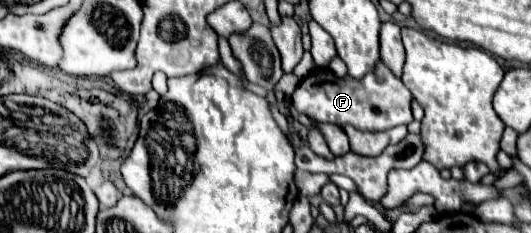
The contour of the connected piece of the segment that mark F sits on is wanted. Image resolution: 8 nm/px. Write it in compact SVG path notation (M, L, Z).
M382 62L362 80L354 80L350 76L340 80L328 68L316 68L298 84L296 92L292 94L292 106L298 112L312 116L318 122L336 126L350 124L356 130L390 130L400 124L408 126L414 120L410 100L410 90Z

